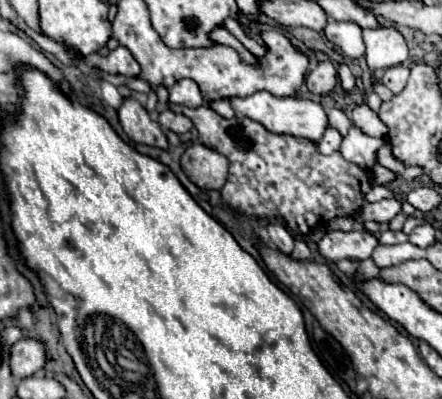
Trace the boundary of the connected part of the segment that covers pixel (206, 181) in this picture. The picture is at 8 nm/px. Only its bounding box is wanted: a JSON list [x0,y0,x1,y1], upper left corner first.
[182,144,228,190]

